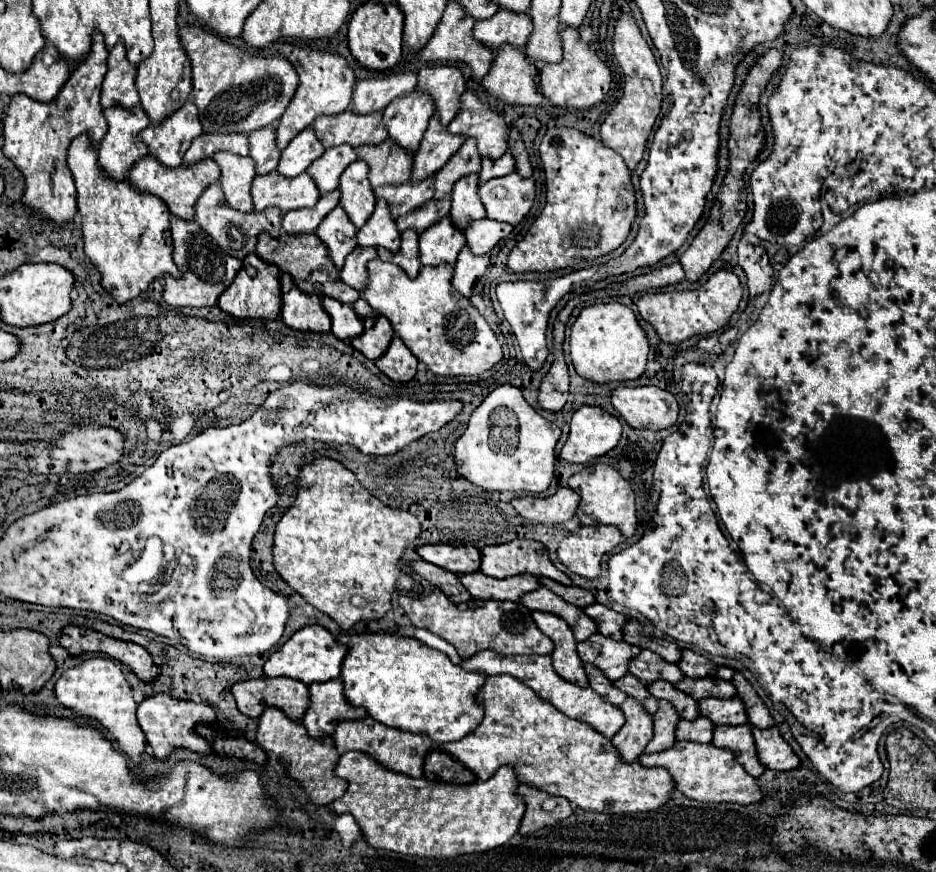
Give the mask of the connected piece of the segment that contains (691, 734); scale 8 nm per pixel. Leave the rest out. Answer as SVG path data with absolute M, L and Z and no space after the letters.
M699 717L693 721L681 719L679 727L677 727L677 739L679 741L687 739L687 741L697 741L697 743L711 743L713 729L715 729L715 725L707 717Z

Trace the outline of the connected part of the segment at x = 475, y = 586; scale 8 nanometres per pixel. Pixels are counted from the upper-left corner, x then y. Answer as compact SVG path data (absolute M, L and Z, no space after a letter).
M477 573L461 575L461 583L473 595L473 599L493 599L493 601L519 601L525 593L531 593L541 587L535 575L517 575L511 579L493 579Z

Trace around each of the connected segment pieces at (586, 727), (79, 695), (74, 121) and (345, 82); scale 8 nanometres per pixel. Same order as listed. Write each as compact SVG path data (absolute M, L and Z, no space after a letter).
M491 675L479 691L485 705L481 727L441 749L461 759L479 779L489 779L501 765L513 765L519 781L531 783L551 795L565 797L585 811L633 813L663 807L675 791L675 781L667 769L643 767L637 759L625 763L611 739L595 731L589 723L571 719L541 699L525 683L511 675Z
M89 657L75 667L69 667L55 683L55 695L61 705L73 709L79 715L85 715L89 719L95 719L105 727L111 737L119 743L119 749L131 755L133 763L139 763L141 753L145 751L145 735L137 723L135 709L137 703L131 695L131 687L121 671L119 665L115 665L113 659L107 657Z
M95 33L91 53L71 73L55 101L41 105L33 99L27 99L25 95L15 95L7 109L7 117L3 119L3 155L11 159L25 177L21 201L29 209L41 209L41 217L55 227L73 223L77 213L75 185L67 167L67 149L71 141L79 135L87 135L89 143L95 147L107 131L107 123L99 105L101 83L107 73L107 55L109 53L105 49L103 37Z
M281 45L279 55L289 59L289 63L293 63L299 75L297 91L277 125L277 149L283 151L289 145L289 141L295 135L299 135L303 129L307 129L317 117L321 115L333 117L349 109L353 85L355 85L355 73L343 57L335 53L327 53L327 51L313 51L313 49L293 47L293 45Z

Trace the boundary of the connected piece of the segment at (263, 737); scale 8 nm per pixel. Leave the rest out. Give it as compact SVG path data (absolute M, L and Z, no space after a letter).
M267 707L263 711L263 715L259 717L259 727L257 727L257 743L267 753L277 755L289 765L291 777L295 777L301 783L301 787L307 791L313 803L329 805L333 799L341 797L347 791L347 781L335 775L335 765L339 761L339 751L335 747L335 741L331 737L329 739L309 737L303 723L289 719L281 709Z

